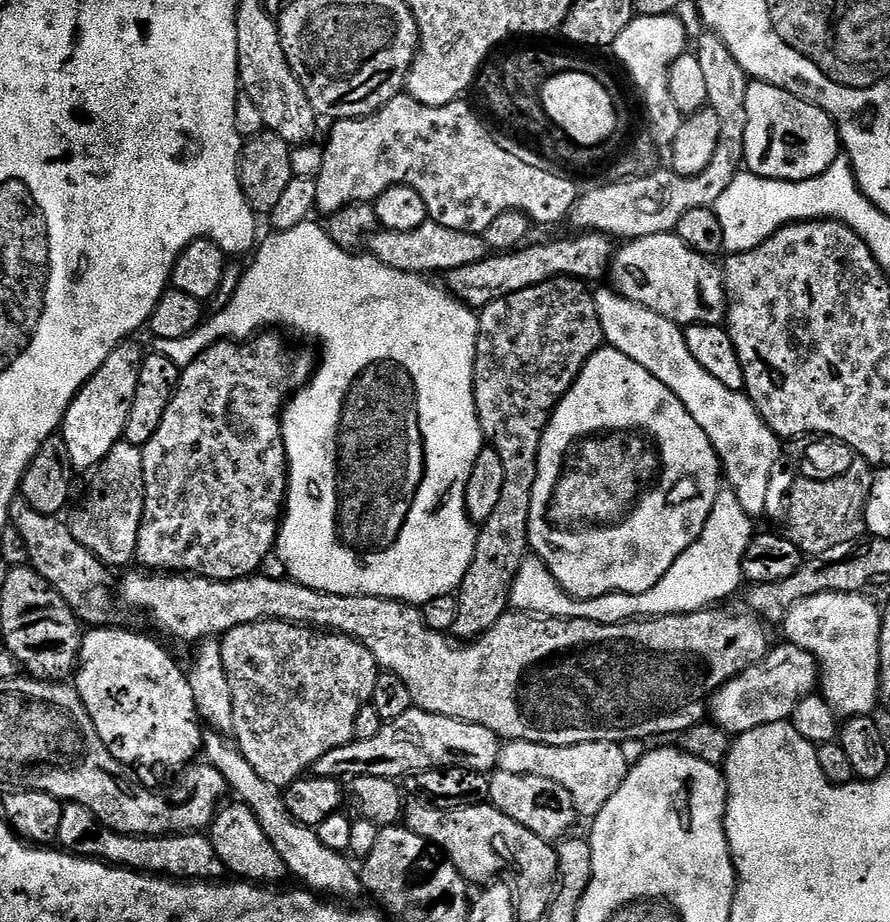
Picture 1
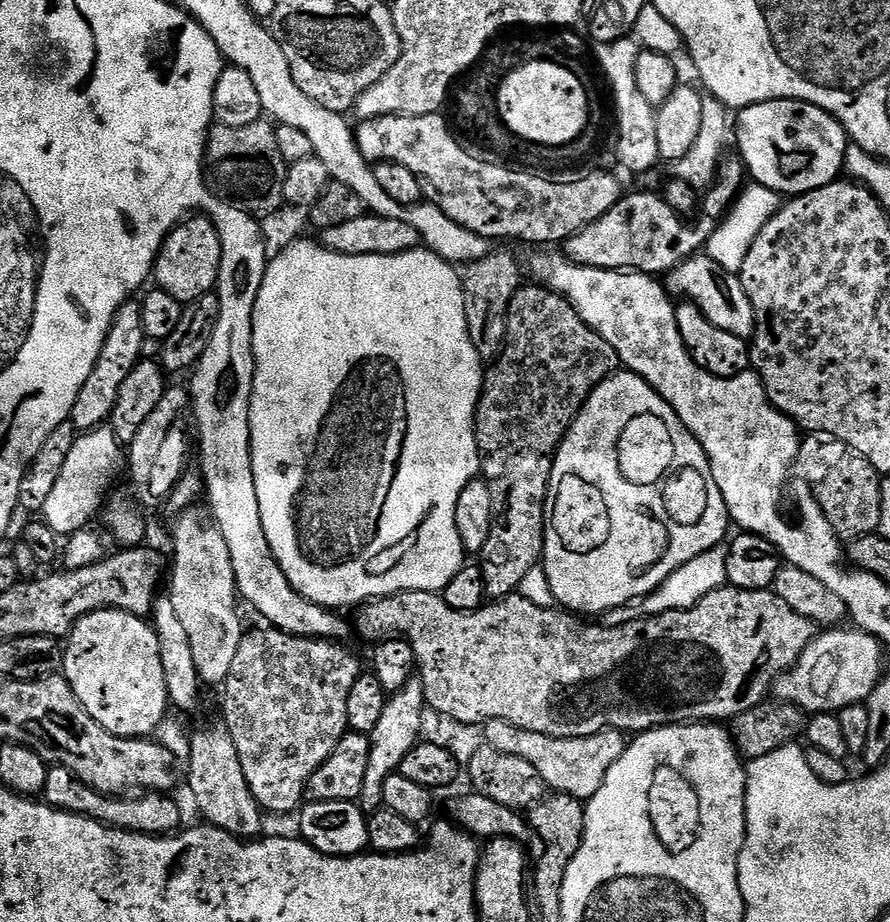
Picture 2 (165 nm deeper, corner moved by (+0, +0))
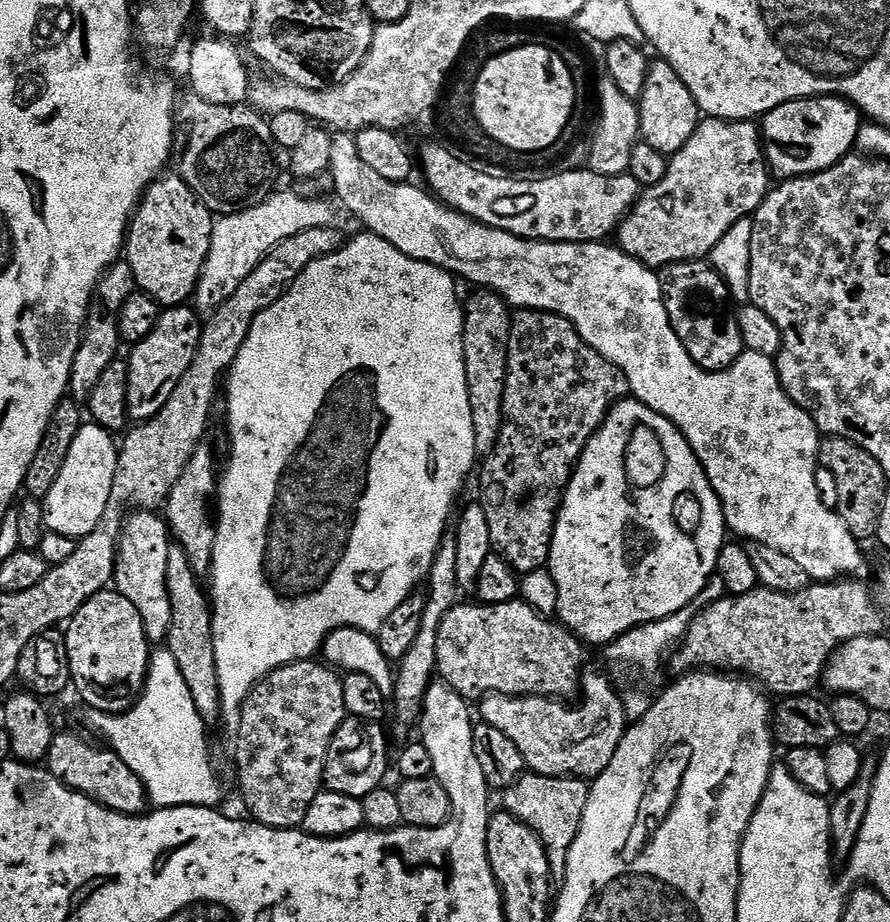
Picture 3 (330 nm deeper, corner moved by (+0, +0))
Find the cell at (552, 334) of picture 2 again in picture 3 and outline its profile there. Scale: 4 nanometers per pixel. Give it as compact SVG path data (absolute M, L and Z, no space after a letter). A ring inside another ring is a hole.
M520 310L513 315L512 329L510 330L510 346L508 347L508 373L506 374L506 386L504 387L504 421L502 430L498 434L498 442L494 450L487 453L488 460L479 469L480 472L480 497L479 503L483 505L487 525L490 528L490 542L492 552L501 556L509 566L518 574L541 571L548 563L548 555L552 549L552 535L556 529L556 517L560 514L560 506L564 503L564 491L572 481L572 474L576 471L576 463L584 452L584 447L590 442L590 438L602 426L602 422L608 416L609 408L614 407L619 400L629 395L628 379L618 366L614 366L598 350L591 348L587 342L580 337L576 327L565 318L553 312L537 312L535 310Z

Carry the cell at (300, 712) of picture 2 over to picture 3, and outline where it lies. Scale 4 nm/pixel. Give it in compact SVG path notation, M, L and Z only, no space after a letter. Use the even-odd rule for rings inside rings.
M315 659L299 660L293 664L287 664L281 668L275 668L270 675L265 676L263 680L259 680L252 687L251 694L244 699L240 706L238 719L240 719L240 729L236 732L236 772L240 775L240 792L244 795L244 804L248 807L247 815L251 817L255 823L265 824L267 828L291 828L299 829L303 825L306 818L306 812L310 808L310 804L314 802L314 798L322 791L324 782L324 763L326 762L326 754L330 746L330 738L334 738L334 734L338 730L338 726L346 718L344 711L344 699L342 698L343 679L328 664L319 662Z

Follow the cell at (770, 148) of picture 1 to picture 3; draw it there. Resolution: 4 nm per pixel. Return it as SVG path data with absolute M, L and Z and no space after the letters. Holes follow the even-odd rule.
M839 96L791 100L770 110L762 118L762 140L771 171L781 172L784 178L825 172L855 149L861 123L861 113Z

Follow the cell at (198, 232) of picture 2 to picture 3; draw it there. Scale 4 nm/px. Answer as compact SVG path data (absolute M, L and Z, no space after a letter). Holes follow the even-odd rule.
M179 174L161 175L150 184L140 199L139 211L128 225L126 237L126 263L134 270L136 286L144 295L152 297L164 308L184 306L193 299L196 283L210 254L214 213L194 195L192 188Z

